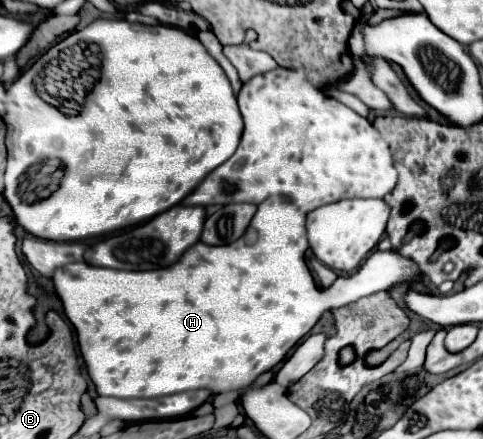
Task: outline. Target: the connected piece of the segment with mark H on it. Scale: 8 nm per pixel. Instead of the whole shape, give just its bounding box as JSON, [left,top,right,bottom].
[51,197,421,399]

